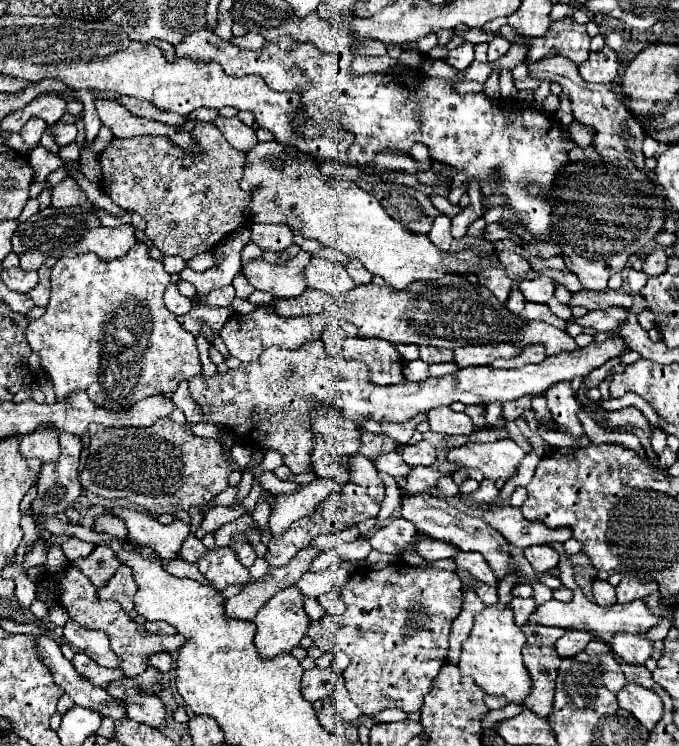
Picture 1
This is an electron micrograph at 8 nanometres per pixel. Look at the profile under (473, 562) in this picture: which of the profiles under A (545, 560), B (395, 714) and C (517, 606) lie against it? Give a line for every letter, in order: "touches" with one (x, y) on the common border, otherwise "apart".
A: apart
B: apart
C: apart

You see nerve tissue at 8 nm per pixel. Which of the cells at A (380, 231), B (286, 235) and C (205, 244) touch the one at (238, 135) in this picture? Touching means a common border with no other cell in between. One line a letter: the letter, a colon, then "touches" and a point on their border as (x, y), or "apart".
A: touches (252, 146)
B: apart
C: touches (225, 138)

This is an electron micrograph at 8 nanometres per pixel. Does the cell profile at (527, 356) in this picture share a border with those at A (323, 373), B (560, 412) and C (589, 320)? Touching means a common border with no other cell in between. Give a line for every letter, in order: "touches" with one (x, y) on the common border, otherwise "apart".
A: touches (518, 367)
B: apart
C: apart

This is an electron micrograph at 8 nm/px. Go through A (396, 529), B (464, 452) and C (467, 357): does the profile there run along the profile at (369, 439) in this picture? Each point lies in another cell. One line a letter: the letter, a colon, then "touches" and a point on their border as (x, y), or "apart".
A: apart
B: apart
C: apart

